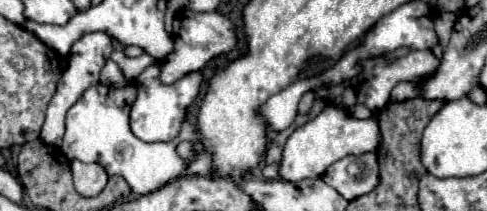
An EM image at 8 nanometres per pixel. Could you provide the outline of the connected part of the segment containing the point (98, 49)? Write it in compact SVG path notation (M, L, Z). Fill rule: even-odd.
M89 32L89 34L83 34L71 46L71 52L67 56L67 68L63 70L63 74L59 78L57 92L55 92L55 96L49 102L47 118L45 118L45 124L43 124L43 130L41 130L41 140L45 144L61 146L61 140L63 140L63 134L65 134L65 114L67 114L69 106L73 106L73 102L77 102L77 98L81 98L81 94L89 86L93 86L93 84L99 82L99 72L105 66L105 62L109 60L111 52L113 52L113 44L111 44L111 38L105 32Z

